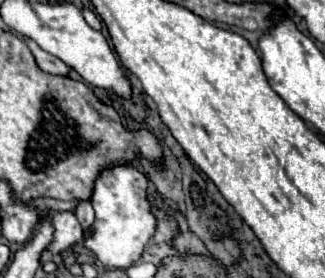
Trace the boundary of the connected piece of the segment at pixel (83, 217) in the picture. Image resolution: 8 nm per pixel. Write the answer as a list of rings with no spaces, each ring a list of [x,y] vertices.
[[[82,200],[82,202],[78,202],[74,214],[78,216],[78,220],[82,222],[82,228],[84,228],[84,232],[86,232],[86,230],[90,228],[90,224],[94,222],[94,210],[92,210],[90,200]]]

